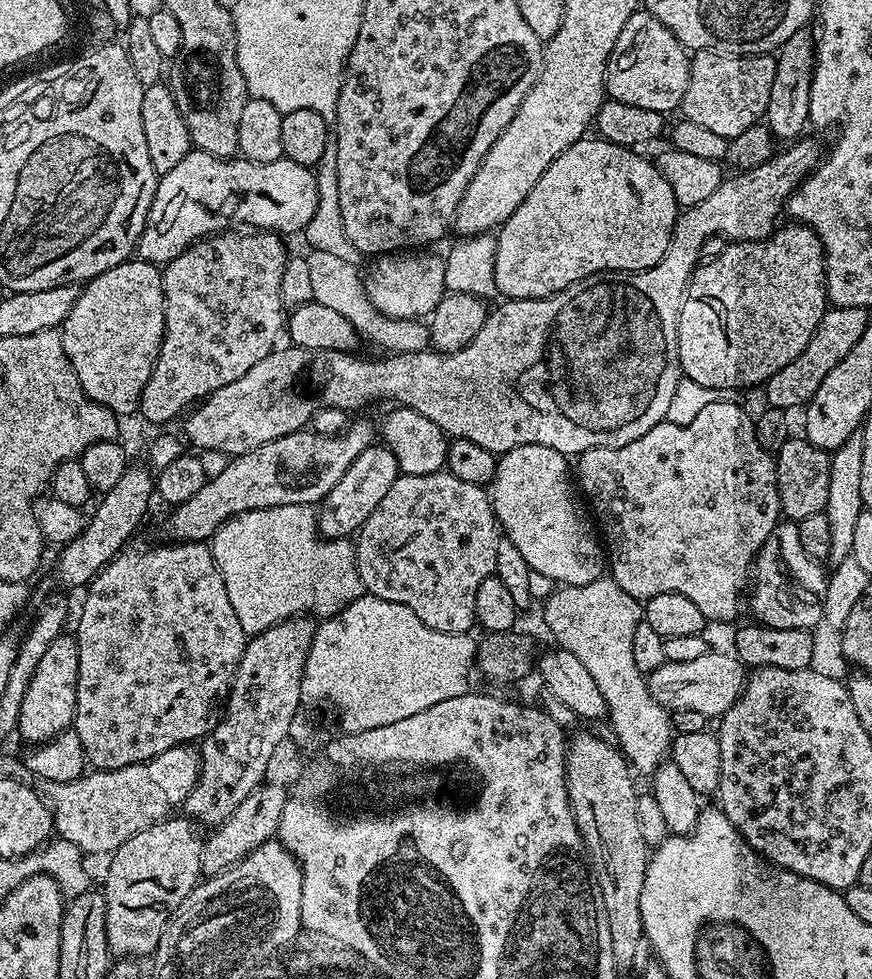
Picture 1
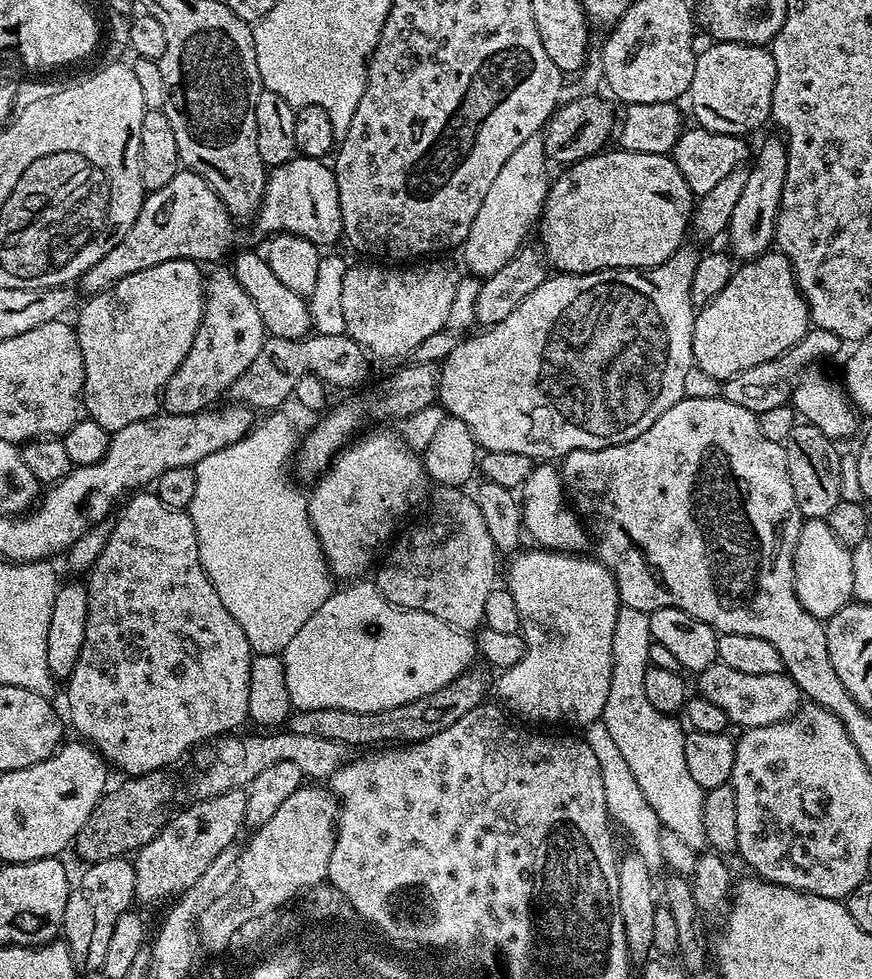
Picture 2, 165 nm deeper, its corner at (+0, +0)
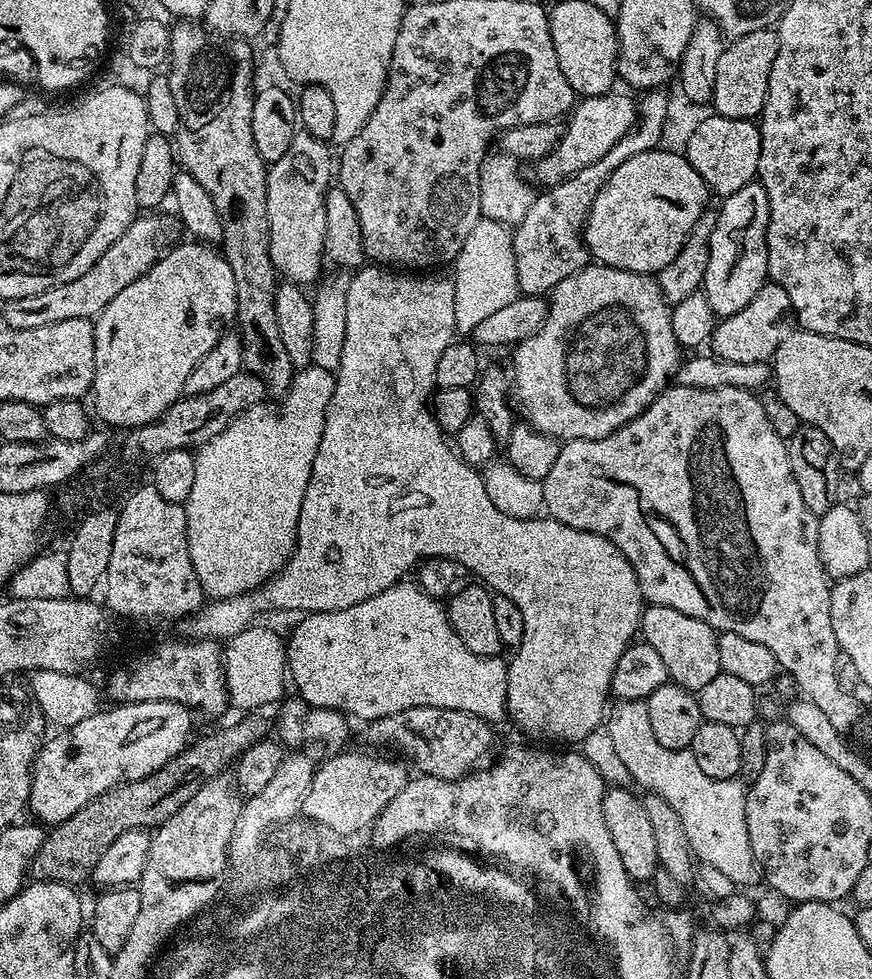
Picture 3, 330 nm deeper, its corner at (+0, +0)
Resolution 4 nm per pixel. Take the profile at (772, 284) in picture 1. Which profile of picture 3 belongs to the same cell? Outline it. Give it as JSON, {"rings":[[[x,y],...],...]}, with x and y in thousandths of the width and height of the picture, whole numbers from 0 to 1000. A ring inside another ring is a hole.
{"rings":[[[878,288],[872,293],[872,299],[846,321],[829,324],[817,339],[814,355],[833,370],[881,370],[897,353],[897,349],[911,338],[911,324],[906,304],[897,292]]]}

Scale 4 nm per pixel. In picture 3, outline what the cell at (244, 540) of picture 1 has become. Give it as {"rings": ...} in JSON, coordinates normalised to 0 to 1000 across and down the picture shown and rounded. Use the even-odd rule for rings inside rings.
{"rings":[[[357,371],[336,383],[335,392],[323,406],[326,421],[315,421],[307,411],[294,413],[263,431],[257,439],[224,463],[222,496],[211,512],[218,574],[240,610],[258,613],[284,605],[320,584],[339,557],[342,525],[365,451],[374,435],[374,419],[383,402],[385,386],[378,377]]]}

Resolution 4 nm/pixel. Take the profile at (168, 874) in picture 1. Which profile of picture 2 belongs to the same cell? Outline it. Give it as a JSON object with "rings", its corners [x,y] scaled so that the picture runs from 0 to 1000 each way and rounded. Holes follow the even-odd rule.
{"rings":[[[269,805],[259,811],[250,811],[245,815],[225,817],[217,825],[211,825],[206,830],[198,832],[188,847],[167,864],[163,864],[161,869],[155,871],[154,882],[156,885],[156,919],[165,923],[179,923],[182,919],[188,919],[192,915],[206,917],[217,909],[220,909],[222,901],[236,893],[241,880],[255,872],[255,868],[267,865],[272,860],[271,853],[275,846],[281,845],[282,819],[284,818],[283,808]]]}

